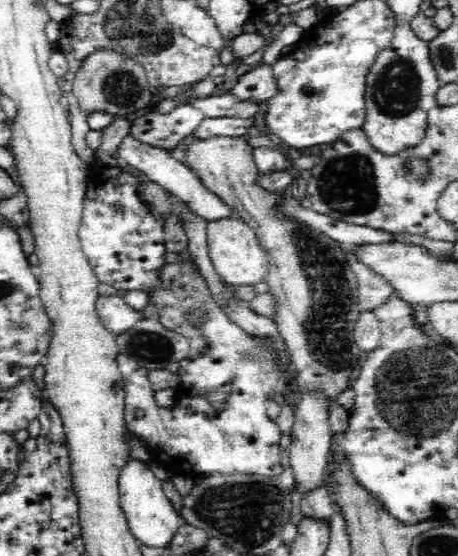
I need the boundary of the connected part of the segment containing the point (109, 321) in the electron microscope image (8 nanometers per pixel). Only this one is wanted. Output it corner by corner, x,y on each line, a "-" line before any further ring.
117,294
100,295
95,301
95,309
97,309
101,325
116,336
144,318
142,311
131,308
125,302
125,298

